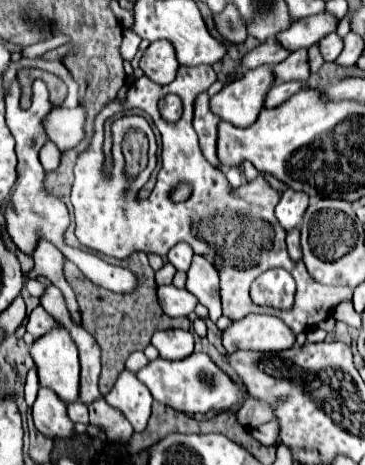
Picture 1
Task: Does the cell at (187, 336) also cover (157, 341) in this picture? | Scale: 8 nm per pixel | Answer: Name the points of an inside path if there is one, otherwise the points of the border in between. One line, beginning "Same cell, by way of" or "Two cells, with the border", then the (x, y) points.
Same cell, by way of (172, 343)

